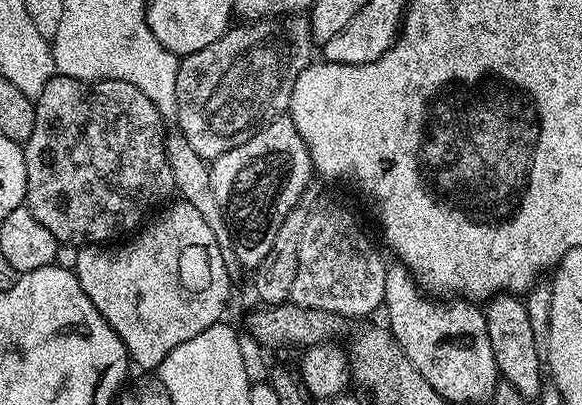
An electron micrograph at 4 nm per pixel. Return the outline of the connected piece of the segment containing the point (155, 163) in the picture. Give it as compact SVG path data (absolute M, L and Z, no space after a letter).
M54 75L33 100L36 121L23 147L27 170L25 206L59 243L77 248L110 244L134 232L152 212L162 208L176 194L164 143L165 120L155 103L149 101L137 85L129 85L129 81L88 81Z

